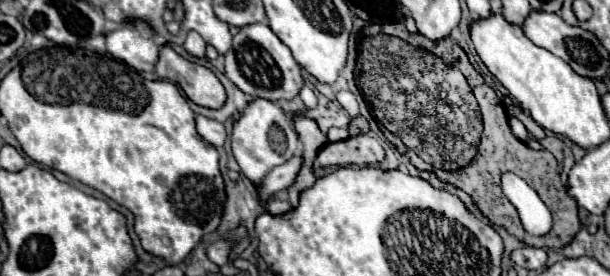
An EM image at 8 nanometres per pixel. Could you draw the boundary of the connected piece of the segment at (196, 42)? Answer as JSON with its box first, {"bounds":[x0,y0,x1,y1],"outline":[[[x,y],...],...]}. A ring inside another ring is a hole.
{"bounds":[184,32,206,58],"outline":[[[190,32],[190,34],[188,34],[188,38],[186,38],[186,42],[184,42],[184,48],[186,48],[188,54],[192,54],[192,56],[196,56],[196,58],[206,58],[206,42],[204,42],[202,36],[196,34],[196,32]]]}

